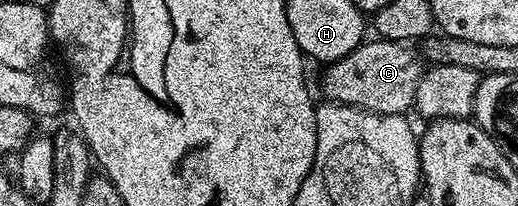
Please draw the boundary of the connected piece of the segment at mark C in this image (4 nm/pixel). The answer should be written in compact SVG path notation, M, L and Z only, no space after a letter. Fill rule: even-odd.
M372 38L362 42L346 58L336 60L327 65L324 71L324 92L334 104L349 104L352 108L361 108L367 112L377 112L383 116L404 116L407 108L411 109L416 102L418 82L422 75L422 60L419 55L411 52L407 43L398 40L381 40Z

